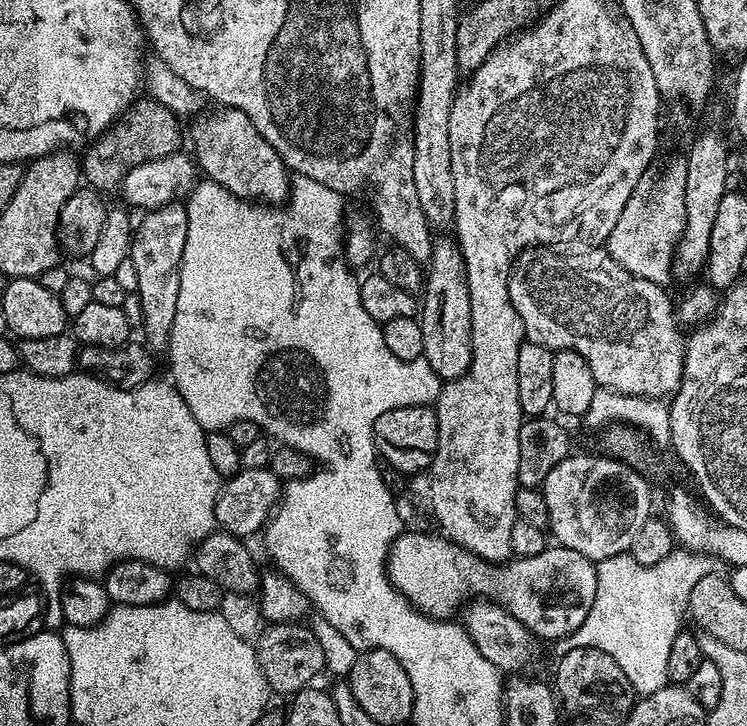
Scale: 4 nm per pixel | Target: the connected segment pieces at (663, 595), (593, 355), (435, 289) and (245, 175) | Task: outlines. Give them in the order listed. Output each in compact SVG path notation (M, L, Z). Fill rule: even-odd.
M673 550L658 566L642 566L630 554L606 558L596 564L598 590L594 606L586 614L586 622L572 636L559 641L561 653L575 648L597 648L614 658L626 674L629 689L640 696L649 696L669 687L667 662L670 646L682 631L681 612L688 607L690 590L698 578L717 571L715 556L701 552Z
M537 246L524 249L512 261L512 273L508 276L508 293L510 294L510 302L514 306L514 310L518 310L518 318L522 318L522 326L524 327L527 343L546 346L553 350L569 348L578 354L582 354L582 358L586 358L586 362L590 366L590 374L594 374L596 383L600 388L608 388L610 391L621 392L624 395L671 397L676 389L679 388L680 379L684 373L684 346L686 343L685 333L680 333L682 325L678 319L677 309L674 307L674 300L671 300L664 293L665 289L661 285L628 273L623 266L616 264L612 260L610 254L603 247L592 246L587 250L576 251L580 252L572 252L569 256L555 256L552 253L555 251L549 250L544 246Z
M450 238L437 239L432 245L428 267L418 316L422 326L423 359L430 362L431 369L447 382L460 377L472 361L470 292L459 245Z
M223 106L215 110L217 112L205 111L191 121L191 151L199 171L240 200L259 202L265 206L283 205L290 191L290 170L284 165L278 150L270 146L258 130L254 130L254 122L250 122L242 110Z

